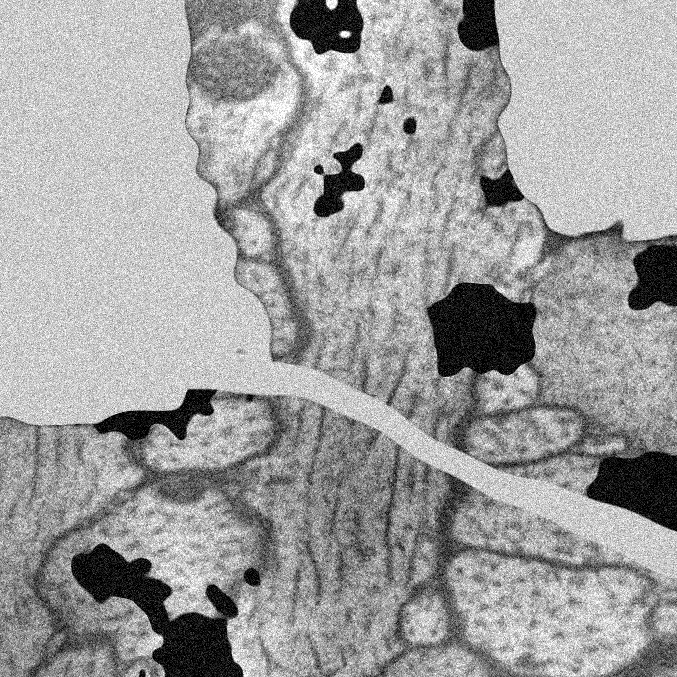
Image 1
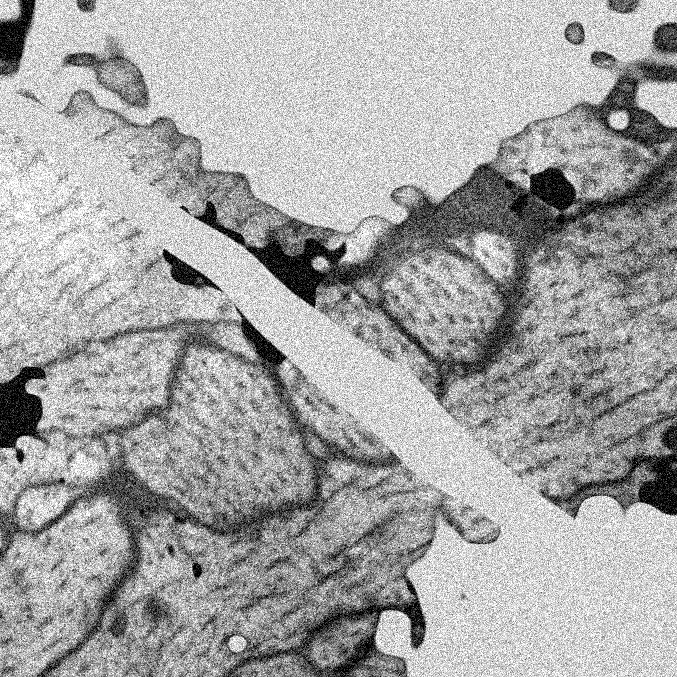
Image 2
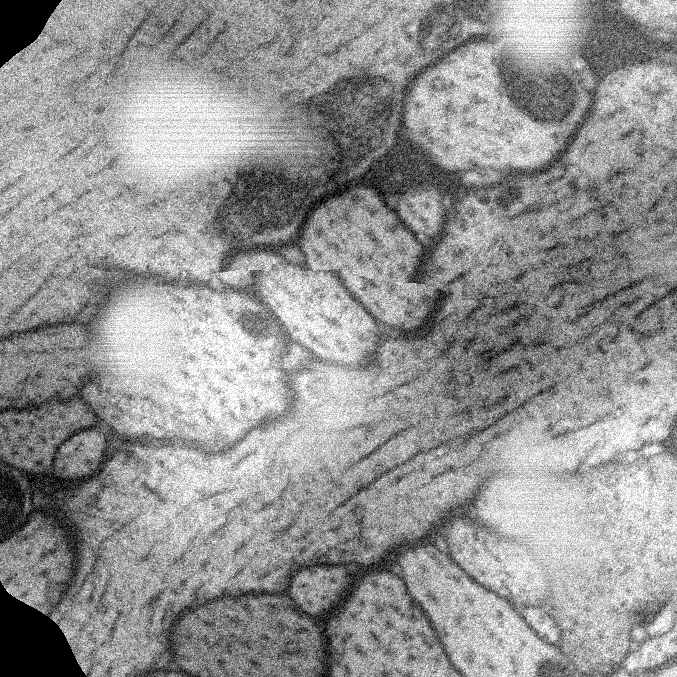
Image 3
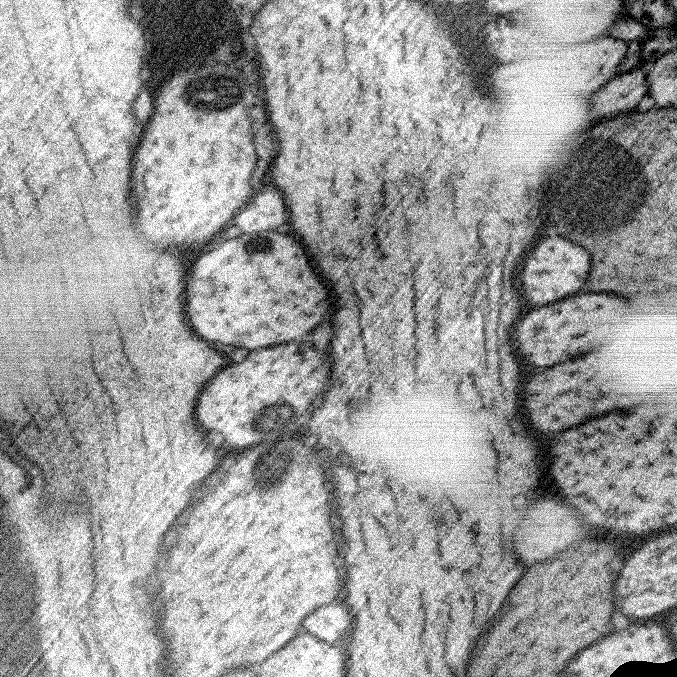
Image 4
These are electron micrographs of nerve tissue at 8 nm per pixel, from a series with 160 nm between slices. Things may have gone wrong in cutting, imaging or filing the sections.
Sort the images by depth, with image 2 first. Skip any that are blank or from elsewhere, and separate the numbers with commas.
2, 3, 1, 4

